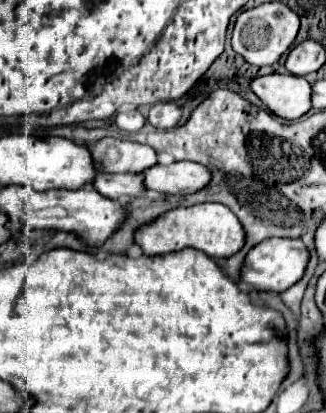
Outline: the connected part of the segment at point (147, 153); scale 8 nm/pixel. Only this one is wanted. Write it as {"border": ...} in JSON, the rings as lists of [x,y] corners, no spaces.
{"border":[[[103,137],[89,143],[93,167],[105,173],[141,173],[157,163],[157,155],[149,145]]]}

